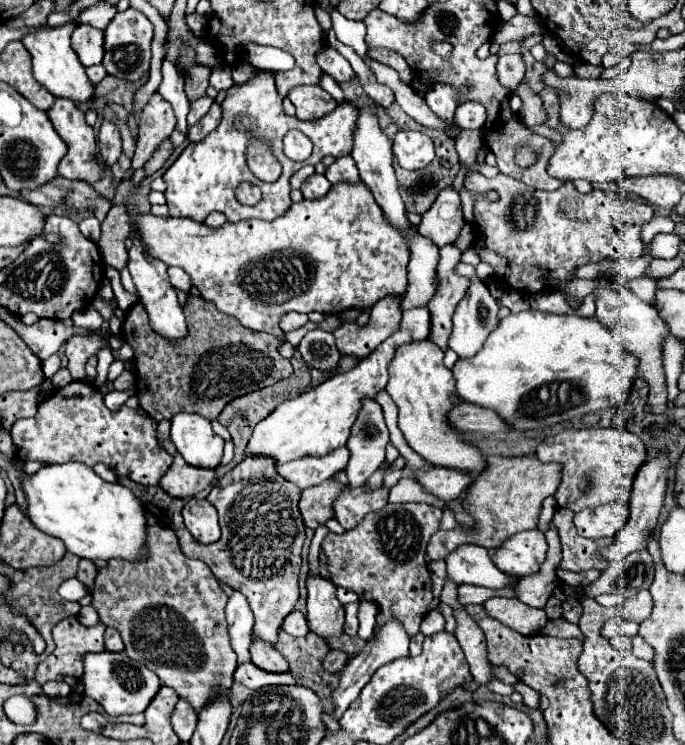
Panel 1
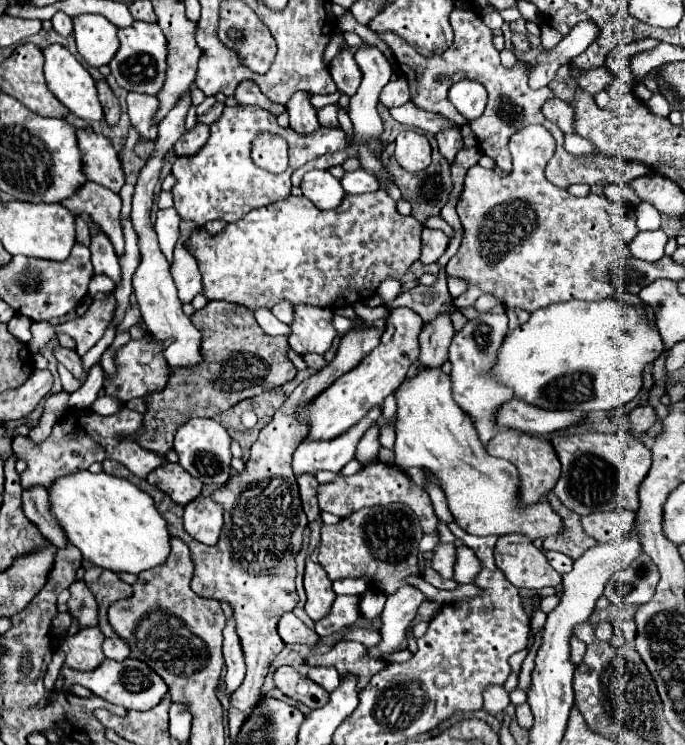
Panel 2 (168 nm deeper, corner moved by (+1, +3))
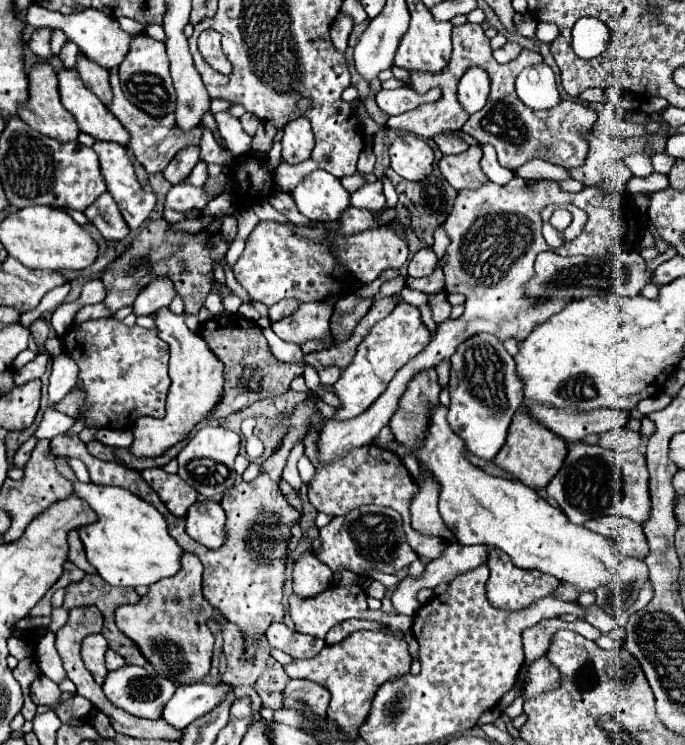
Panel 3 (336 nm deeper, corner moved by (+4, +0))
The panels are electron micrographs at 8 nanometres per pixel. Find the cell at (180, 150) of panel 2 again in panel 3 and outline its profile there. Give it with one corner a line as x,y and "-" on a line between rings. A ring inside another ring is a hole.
187,146
175,154
175,158
169,162
169,166
163,170
163,176
171,184
179,184
185,176
189,176
191,168
199,162
199,146

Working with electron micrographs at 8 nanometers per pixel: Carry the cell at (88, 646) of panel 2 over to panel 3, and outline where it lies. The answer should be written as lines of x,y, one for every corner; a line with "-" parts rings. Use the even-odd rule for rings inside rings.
89,634
83,640
81,646
81,658
87,666
87,670
93,674
97,684
103,684
105,676
107,676
107,668
105,668
105,652
107,652
107,640
103,638
103,634

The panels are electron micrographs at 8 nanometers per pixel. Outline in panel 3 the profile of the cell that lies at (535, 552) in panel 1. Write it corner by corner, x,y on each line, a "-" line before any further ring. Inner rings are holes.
493,548
489,552
489,558
487,558
487,564
489,564
489,570
491,570
491,576
487,580
487,598
493,606
497,608
503,608
503,610
519,610
519,608
525,608
529,606
531,602
543,598
543,596
549,596
557,586
559,586
559,580
557,578
551,578
539,570
523,570
523,568
517,568
511,558
499,550
499,548

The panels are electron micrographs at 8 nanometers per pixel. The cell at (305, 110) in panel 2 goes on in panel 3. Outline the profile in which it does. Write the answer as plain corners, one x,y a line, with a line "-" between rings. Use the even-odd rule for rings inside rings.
295,118
283,128
283,160
287,164
303,162
311,156
313,150
313,132
307,118

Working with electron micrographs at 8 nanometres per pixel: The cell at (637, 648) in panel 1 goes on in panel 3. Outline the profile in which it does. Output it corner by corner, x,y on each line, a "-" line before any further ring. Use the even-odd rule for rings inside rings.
589,606
585,620
593,624
595,628
599,628
601,632
611,632
617,628
617,622
607,612
603,612
599,606

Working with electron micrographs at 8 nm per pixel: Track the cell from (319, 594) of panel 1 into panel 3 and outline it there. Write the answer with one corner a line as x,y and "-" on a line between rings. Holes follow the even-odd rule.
305,552
297,558
293,568
293,592
301,598
313,598
333,584
333,572
319,562
313,552

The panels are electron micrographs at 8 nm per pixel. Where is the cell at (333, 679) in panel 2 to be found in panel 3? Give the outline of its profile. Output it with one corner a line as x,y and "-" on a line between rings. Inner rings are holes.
291,680
283,692
283,698
285,698
285,704
283,704
285,708
295,708
295,710
303,712
299,706
299,698
301,698
311,706
311,710
315,714
325,716
331,694
327,688
323,688
311,680

